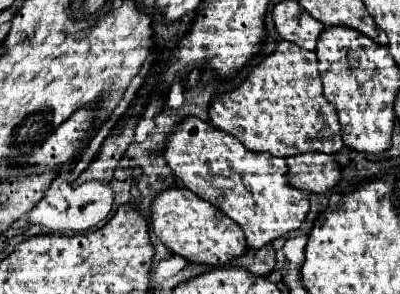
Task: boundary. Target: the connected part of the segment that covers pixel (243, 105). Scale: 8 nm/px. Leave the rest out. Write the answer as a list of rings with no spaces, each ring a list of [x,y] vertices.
[[[286,40],[276,46],[274,54],[252,68],[242,86],[214,98],[210,120],[214,128],[236,136],[246,150],[280,158],[306,152],[336,154],[344,146],[336,106],[322,92],[316,54]]]

